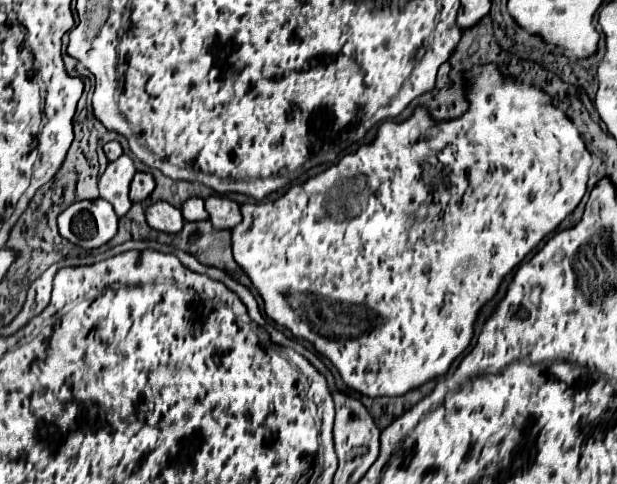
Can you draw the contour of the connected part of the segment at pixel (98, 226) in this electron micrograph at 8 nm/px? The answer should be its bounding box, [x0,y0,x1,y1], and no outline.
[58,199,118,249]

